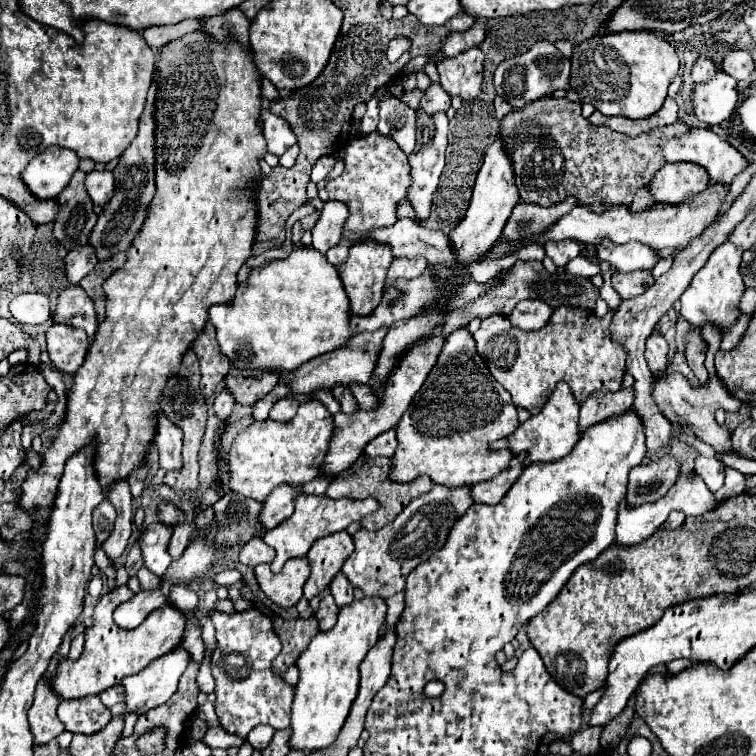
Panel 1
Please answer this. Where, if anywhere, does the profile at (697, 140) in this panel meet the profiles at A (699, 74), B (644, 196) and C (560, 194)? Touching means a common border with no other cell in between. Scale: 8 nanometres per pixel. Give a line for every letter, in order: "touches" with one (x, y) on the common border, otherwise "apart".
A: apart
B: apart
C: touches (668, 139)

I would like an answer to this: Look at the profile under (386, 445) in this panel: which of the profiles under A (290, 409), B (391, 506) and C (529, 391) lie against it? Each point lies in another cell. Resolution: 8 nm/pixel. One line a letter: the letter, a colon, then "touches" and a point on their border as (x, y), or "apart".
A: apart
B: touches (376, 456)
C: apart

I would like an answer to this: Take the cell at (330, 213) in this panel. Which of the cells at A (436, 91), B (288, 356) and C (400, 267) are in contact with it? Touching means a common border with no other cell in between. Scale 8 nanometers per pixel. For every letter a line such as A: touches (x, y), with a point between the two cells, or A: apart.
A: apart
B: touches (318, 251)
C: apart

